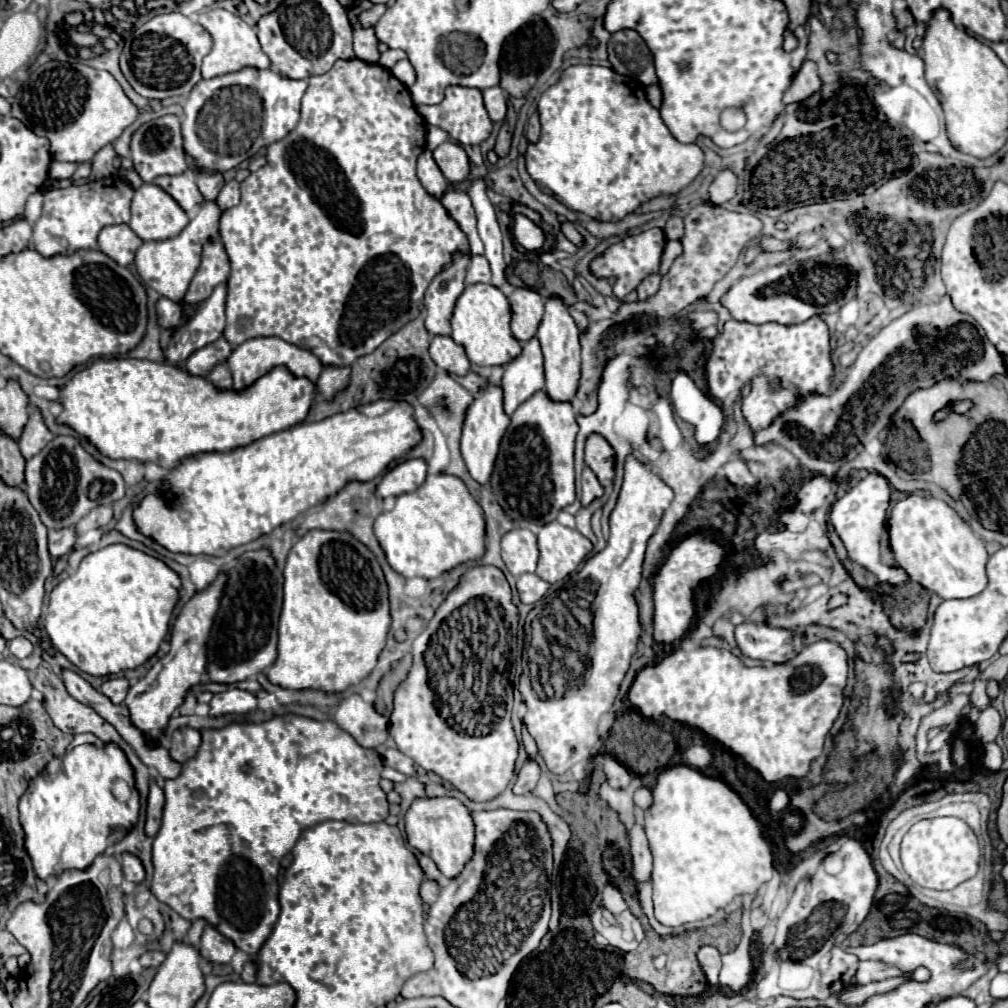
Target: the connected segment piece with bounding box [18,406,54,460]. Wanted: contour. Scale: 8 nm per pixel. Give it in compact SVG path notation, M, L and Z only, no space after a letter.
M28 406L28 424L22 430L22 436L18 440L20 444L20 452L26 460L30 460L32 456L36 456L50 440L54 438L54 434L48 430L48 426L44 424L42 414L38 412L38 408Z

